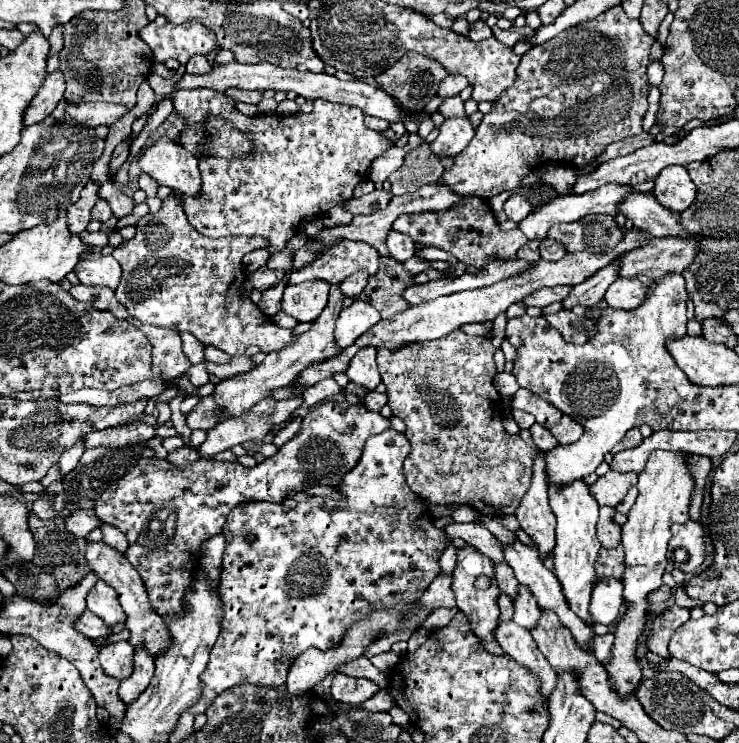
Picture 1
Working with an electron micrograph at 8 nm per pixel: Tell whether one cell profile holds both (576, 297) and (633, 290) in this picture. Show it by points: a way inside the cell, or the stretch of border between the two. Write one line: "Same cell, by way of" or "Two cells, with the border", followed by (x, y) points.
Two cells, with the border (604, 298), (604, 295), (606, 294), (608, 287), (610, 287), (610, 285), (612, 285), (614, 281), (619, 280), (621, 276)

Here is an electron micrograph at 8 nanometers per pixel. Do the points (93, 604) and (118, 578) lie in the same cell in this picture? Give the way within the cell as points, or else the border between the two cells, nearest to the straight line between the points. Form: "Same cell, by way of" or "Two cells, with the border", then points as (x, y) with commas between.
Two cells, with the border (99, 578), (116, 590), (118, 599), (122, 604), (122, 609), (126, 613), (125, 623)

